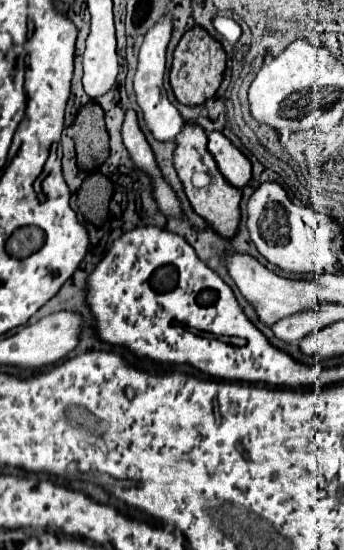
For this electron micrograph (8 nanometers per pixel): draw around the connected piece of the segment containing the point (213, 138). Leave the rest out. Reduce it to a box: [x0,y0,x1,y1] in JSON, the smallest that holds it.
[208,130,252,188]

